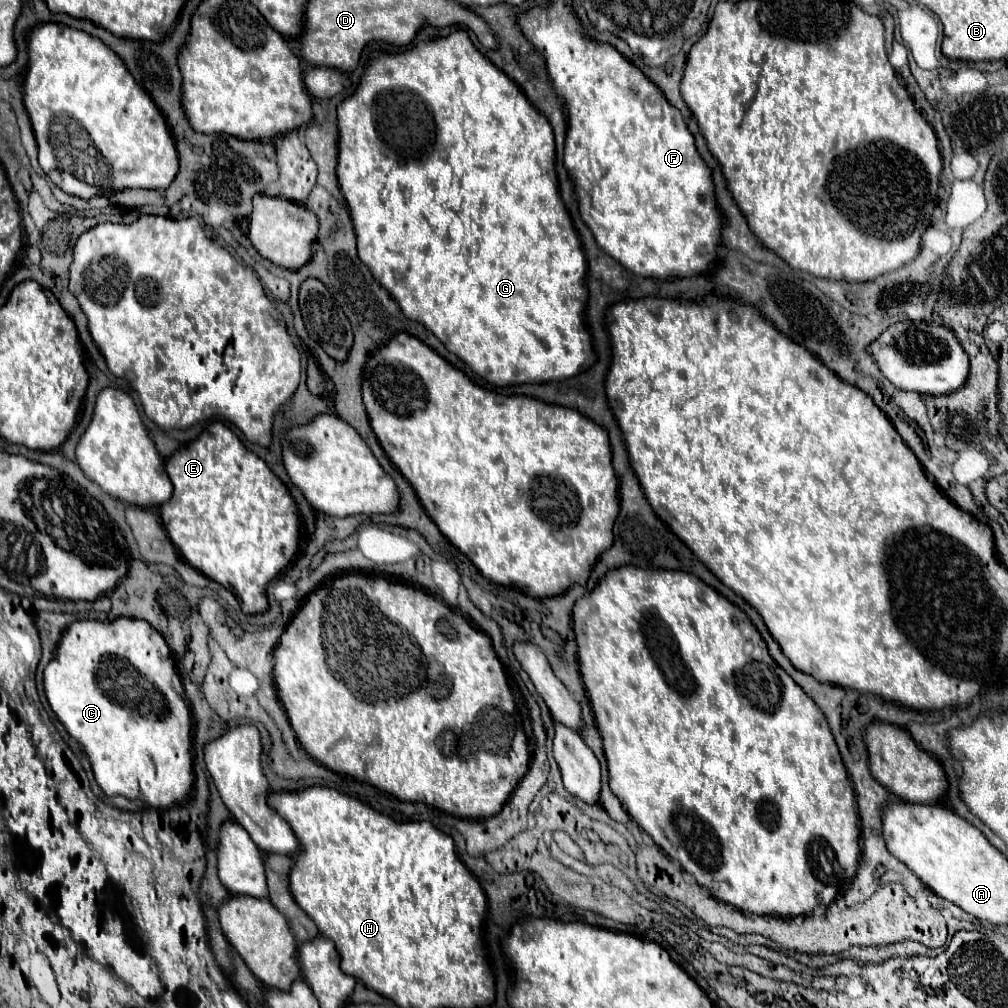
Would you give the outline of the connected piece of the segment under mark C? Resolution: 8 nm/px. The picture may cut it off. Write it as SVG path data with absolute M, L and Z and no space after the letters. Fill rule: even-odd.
M119 618L119 622L99 622L99 620L81 620L73 622L67 632L63 632L63 640L59 640L59 652L55 652L55 660L45 668L45 692L49 698L49 704L57 718L63 722L67 732L79 740L83 750L87 752L87 758L91 762L93 774L97 784L103 788L107 796L125 796L131 800L141 800L143 804L157 808L157 810L167 810L173 804L183 804L189 798L191 786L193 786L193 760L191 760L191 738L193 738L193 714L191 708L185 700L185 690L183 682L177 670L175 654L167 646L165 638L153 630L147 622L135 620L135 618Z

